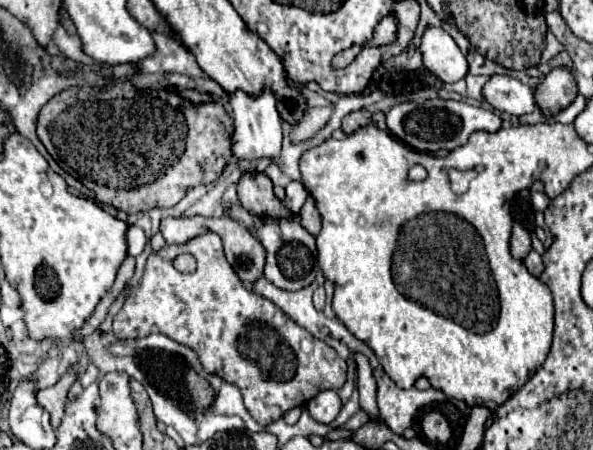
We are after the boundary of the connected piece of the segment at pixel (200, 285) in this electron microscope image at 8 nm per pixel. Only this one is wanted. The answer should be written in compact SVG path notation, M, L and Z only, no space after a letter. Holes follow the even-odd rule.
M212 232L180 246L166 246L152 254L146 262L140 286L130 290L128 300L112 324L112 332L118 340L144 338L156 330L174 342L192 348L208 374L216 372L216 376L222 380L238 386L242 390L246 410L260 426L276 422L290 408L306 404L322 390L342 388L346 380L346 362L328 344L316 340L312 334L308 334L308 330L300 328L296 322L284 316L284 312L268 298L256 294L240 282L238 274L232 270L224 256L220 236ZM182 252L188 252L196 258L198 268L194 274L182 274L172 266L172 260Z

